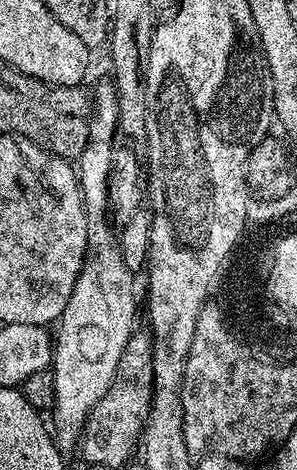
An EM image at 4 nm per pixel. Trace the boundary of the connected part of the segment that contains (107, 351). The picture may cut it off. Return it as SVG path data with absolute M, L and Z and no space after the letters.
M111 81L100 82L96 86L96 94L90 98L90 117L88 120L88 143L78 159L78 177L80 180L80 197L84 203L84 214L88 217L88 244L82 258L80 275L74 284L74 292L54 326L54 349L52 365L54 376L54 396L56 404L56 426L54 425L54 441L61 452L75 451L80 441L80 433L84 430L84 422L89 412L106 396L110 384L114 380L114 372L118 372L118 360L122 360L122 352L137 329L136 326L136 278L126 266L117 235L108 231L104 223L110 214L108 204L108 181L114 169L114 153L112 141L118 138L118 96L115 85Z

